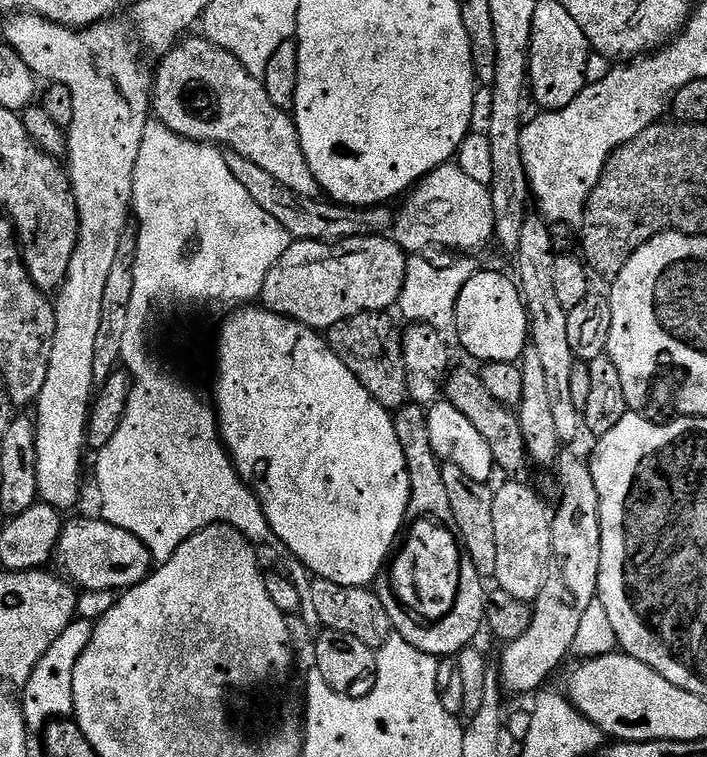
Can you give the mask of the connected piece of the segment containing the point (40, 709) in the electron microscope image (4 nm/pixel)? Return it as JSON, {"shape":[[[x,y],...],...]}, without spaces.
{"shape":[[[77,618],[72,621],[58,638],[54,638],[54,646],[42,654],[42,662],[34,666],[34,674],[30,674],[22,689],[22,707],[24,721],[29,733],[43,733],[44,727],[51,720],[62,720],[71,717],[76,711],[74,706],[74,666],[78,666],[78,658],[82,658],[82,650],[90,646],[93,621]]]}

